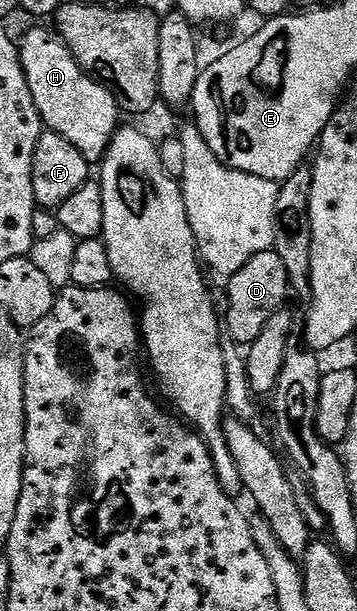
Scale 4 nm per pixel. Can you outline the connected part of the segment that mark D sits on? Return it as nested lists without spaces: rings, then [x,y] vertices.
[[[276,251],[254,254],[238,274],[234,274],[227,281],[226,293],[230,302],[229,316],[226,319],[226,328],[234,338],[234,342],[247,346],[262,334],[262,326],[274,318],[276,312],[285,307],[284,299],[290,296],[288,275],[282,258],[278,258]]]

